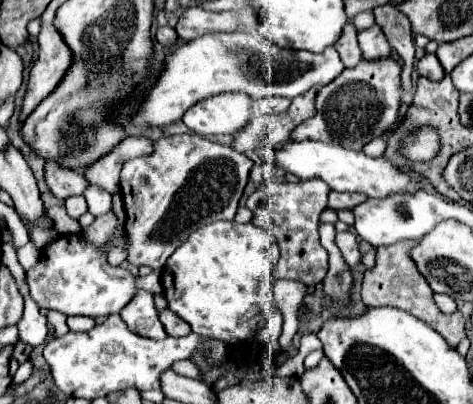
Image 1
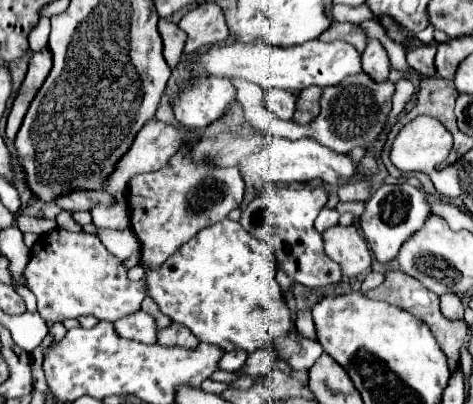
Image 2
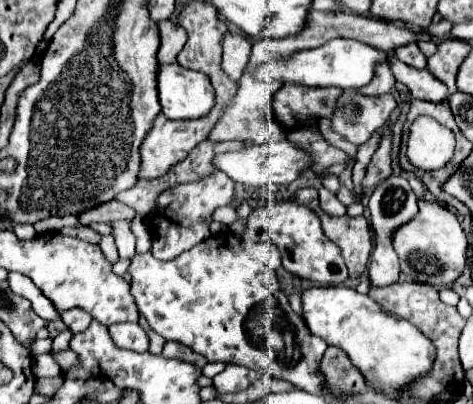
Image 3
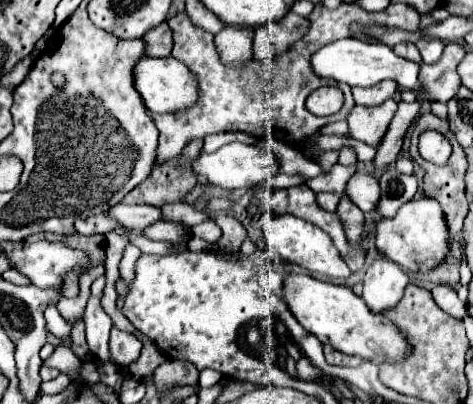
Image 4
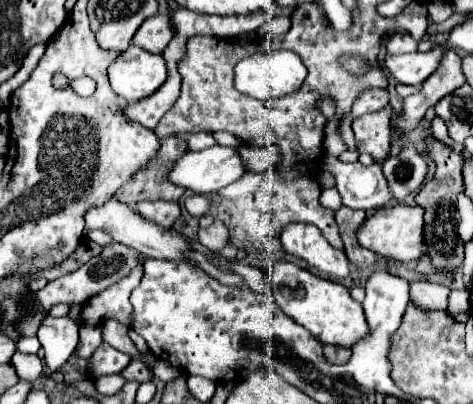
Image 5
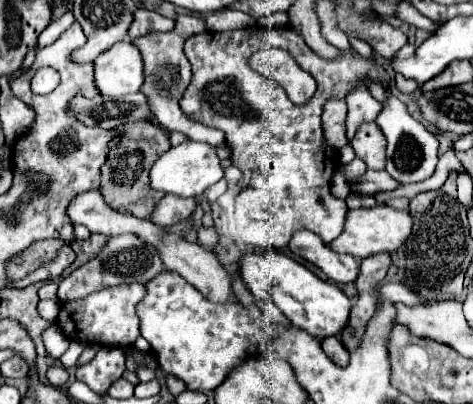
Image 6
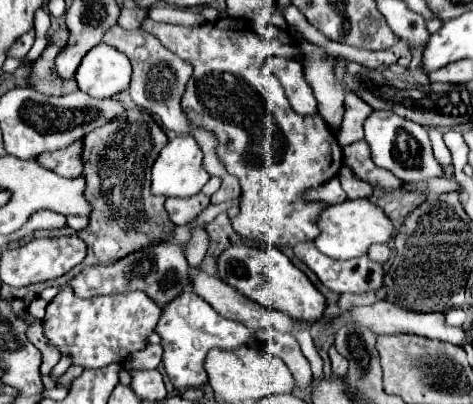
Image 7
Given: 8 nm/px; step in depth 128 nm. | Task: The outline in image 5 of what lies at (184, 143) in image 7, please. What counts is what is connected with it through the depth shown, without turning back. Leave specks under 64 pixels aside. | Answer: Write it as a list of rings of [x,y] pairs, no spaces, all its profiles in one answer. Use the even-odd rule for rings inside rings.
[[[212,146],[200,152],[186,152],[172,168],[170,180],[178,186],[184,186],[186,190],[192,190],[196,194],[216,194],[220,188],[236,182],[246,172],[246,164],[242,162],[242,156],[236,148],[228,146]]]

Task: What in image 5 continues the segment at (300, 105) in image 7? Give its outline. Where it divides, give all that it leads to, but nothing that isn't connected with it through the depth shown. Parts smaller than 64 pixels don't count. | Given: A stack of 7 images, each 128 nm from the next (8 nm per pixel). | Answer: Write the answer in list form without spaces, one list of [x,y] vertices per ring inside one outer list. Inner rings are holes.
[[[284,49],[269,50],[263,54],[256,53],[250,58],[244,58],[242,62],[236,64],[234,72],[236,72],[236,76],[234,76],[236,90],[261,100],[278,98],[278,96],[286,96],[286,94],[296,92],[308,74],[300,57],[294,52]]]

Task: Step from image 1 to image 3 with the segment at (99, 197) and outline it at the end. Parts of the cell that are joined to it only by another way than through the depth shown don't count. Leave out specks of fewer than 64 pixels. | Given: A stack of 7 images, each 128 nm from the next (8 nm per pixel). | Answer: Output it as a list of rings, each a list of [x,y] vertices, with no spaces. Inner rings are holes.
[[[116,220],[116,222],[108,222],[112,226],[112,236],[116,240],[118,252],[122,258],[132,258],[134,246],[136,246],[136,236],[132,232],[132,220]]]

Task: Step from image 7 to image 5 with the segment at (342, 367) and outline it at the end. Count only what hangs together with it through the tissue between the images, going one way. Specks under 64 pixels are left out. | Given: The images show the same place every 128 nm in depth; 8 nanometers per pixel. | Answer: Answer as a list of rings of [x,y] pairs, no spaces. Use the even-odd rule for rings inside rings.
[[[324,346],[324,356],[332,364],[346,364],[352,356],[350,348],[336,348],[336,346]]]

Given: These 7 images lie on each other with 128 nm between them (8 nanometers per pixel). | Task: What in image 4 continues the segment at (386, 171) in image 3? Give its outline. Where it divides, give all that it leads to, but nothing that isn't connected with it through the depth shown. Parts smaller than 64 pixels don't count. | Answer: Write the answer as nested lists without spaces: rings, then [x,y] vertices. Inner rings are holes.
[[[398,102],[398,110],[382,138],[382,142],[378,144],[376,148],[376,156],[374,156],[374,168],[378,170],[386,170],[390,164],[396,162],[398,154],[400,154],[400,148],[402,148],[402,140],[404,140],[404,134],[410,126],[410,122],[414,120],[414,116],[420,112],[420,102],[412,102],[412,104],[406,104],[406,102]]]

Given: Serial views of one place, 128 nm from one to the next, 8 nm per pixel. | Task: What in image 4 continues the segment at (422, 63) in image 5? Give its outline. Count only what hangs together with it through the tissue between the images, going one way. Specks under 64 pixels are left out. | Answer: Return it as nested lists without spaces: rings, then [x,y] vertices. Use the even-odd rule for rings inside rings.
[[[342,38],[342,40],[326,44],[324,48],[312,54],[310,66],[312,66],[312,72],[320,78],[332,78],[336,82],[342,82],[348,86],[362,86],[362,88],[368,88],[386,78],[392,78],[402,88],[412,90],[418,84],[418,72],[420,72],[420,66],[416,62],[396,56],[392,48],[384,44],[370,44],[370,42],[354,40],[354,38]]]

